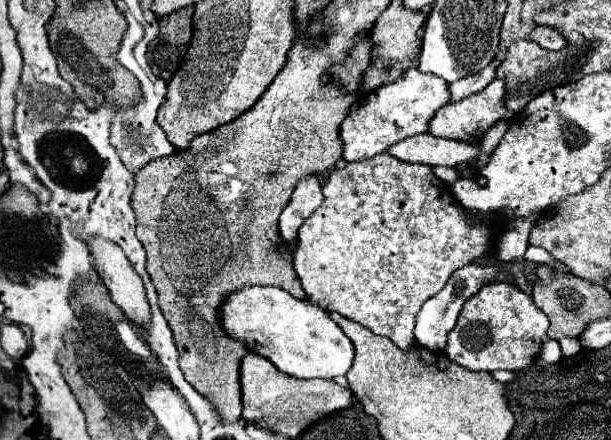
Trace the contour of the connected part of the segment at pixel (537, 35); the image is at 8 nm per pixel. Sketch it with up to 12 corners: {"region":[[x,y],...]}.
{"region":[[536,26],[530,38],[546,50],[562,50],[566,38],[556,28]]}

